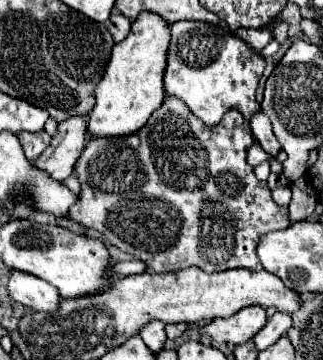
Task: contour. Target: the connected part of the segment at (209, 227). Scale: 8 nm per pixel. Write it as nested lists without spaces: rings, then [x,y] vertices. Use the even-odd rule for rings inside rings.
[[[165,97],[163,105],[149,117],[147,125],[143,129],[139,129],[137,133],[133,133],[129,137],[93,139],[85,145],[85,149],[75,165],[77,179],[81,181],[81,195],[79,195],[79,201],[73,205],[73,209],[69,211],[69,217],[73,217],[77,223],[83,223],[85,227],[91,227],[91,229],[97,229],[99,233],[103,233],[105,241],[115,245],[119,251],[129,253],[135,259],[141,259],[147,265],[149,273],[179,271],[179,269],[185,269],[191,265],[201,267],[203,271],[227,271],[227,269],[235,269],[235,267],[257,269],[259,259],[255,255],[255,247],[257,247],[261,235],[265,235],[269,231],[285,229],[289,225],[289,221],[287,221],[287,207],[279,207],[271,199],[271,191],[269,191],[267,183],[259,181],[253,173],[253,167],[247,163],[247,147],[253,145],[253,141],[255,141],[255,137],[251,135],[251,127],[249,127],[249,123],[245,123],[245,119],[241,117],[239,111],[229,111],[229,113],[225,113],[225,117],[221,119],[219,125],[207,127],[177,97]]]

